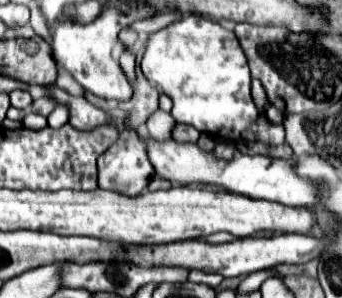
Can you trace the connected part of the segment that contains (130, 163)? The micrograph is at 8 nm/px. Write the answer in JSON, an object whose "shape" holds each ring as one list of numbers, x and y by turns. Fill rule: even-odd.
{"shape":[[133,131,121,133,97,161,99,187,121,195,139,195,155,175,143,149,143,141]]}

